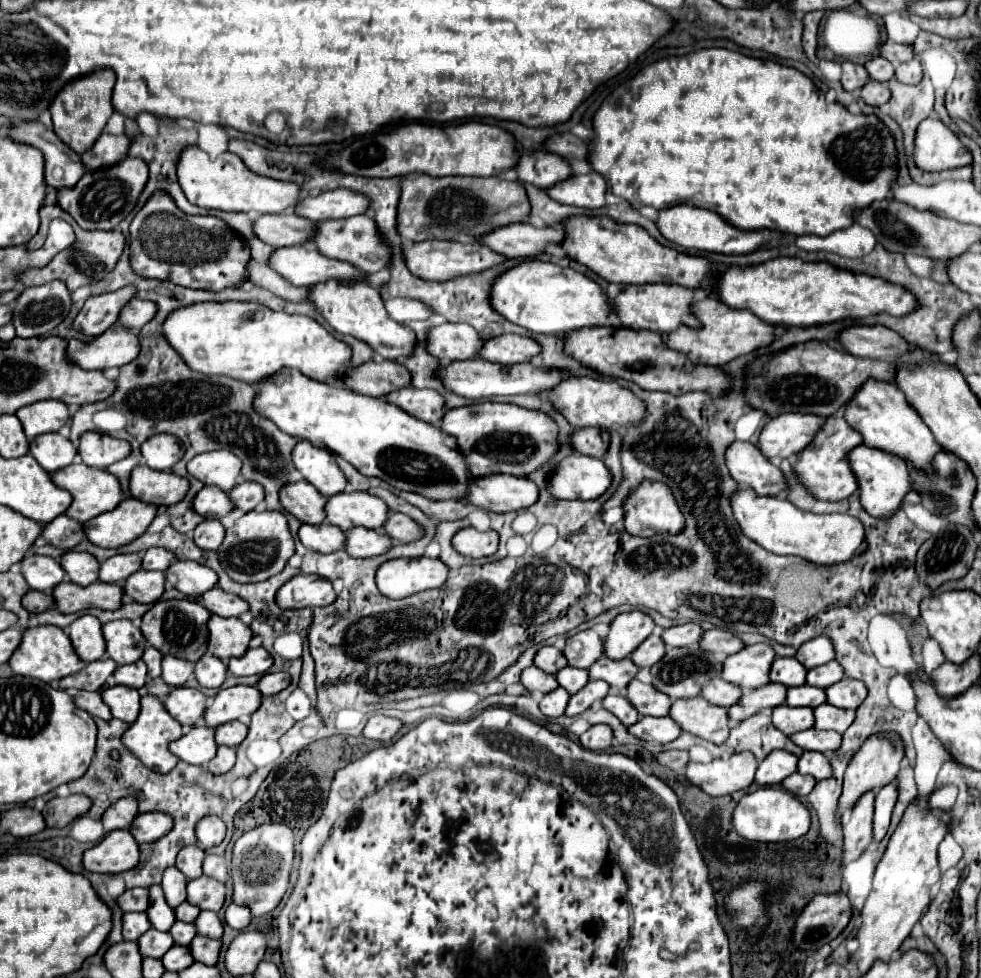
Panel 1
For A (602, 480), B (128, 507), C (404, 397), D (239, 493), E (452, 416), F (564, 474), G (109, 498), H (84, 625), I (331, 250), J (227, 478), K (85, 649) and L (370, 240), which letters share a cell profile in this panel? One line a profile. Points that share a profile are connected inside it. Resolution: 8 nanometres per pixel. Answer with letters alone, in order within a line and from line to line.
A F
B
C
D
E
G
H K
I L
J

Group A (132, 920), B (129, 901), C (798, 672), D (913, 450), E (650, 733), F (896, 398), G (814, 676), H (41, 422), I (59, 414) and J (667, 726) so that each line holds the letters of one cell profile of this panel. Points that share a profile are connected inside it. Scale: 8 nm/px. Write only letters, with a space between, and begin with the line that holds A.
A
B
C
D F
E J
G
H I

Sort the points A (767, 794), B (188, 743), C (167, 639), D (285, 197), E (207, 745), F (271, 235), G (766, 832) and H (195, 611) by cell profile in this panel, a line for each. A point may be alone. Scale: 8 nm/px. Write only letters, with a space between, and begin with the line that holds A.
A G
B E
C H
D
F

